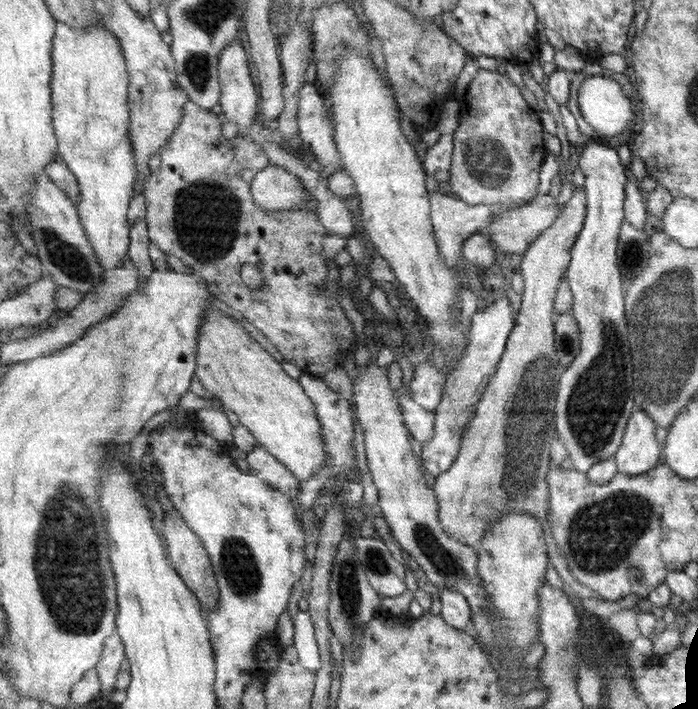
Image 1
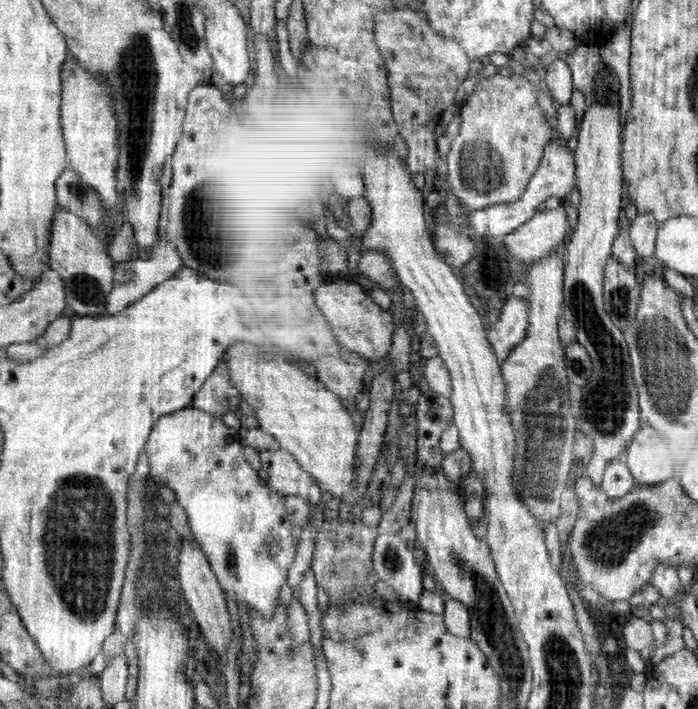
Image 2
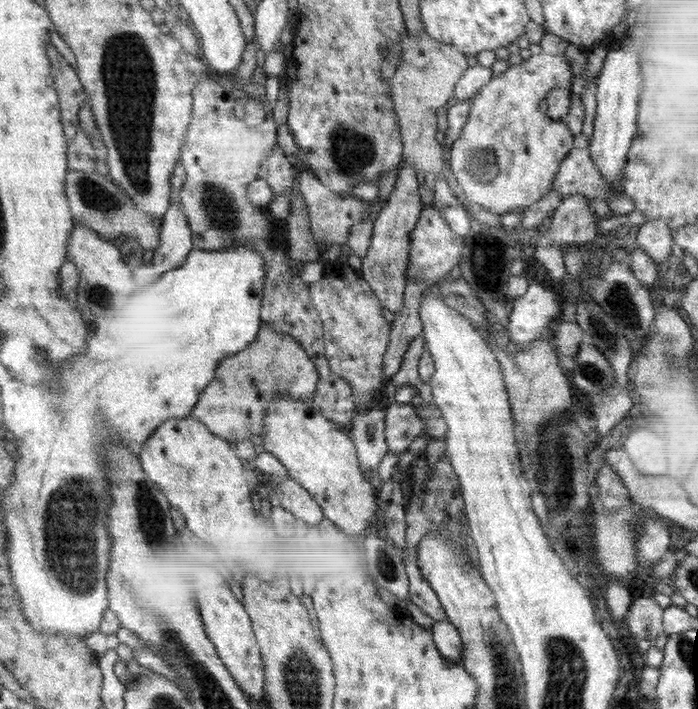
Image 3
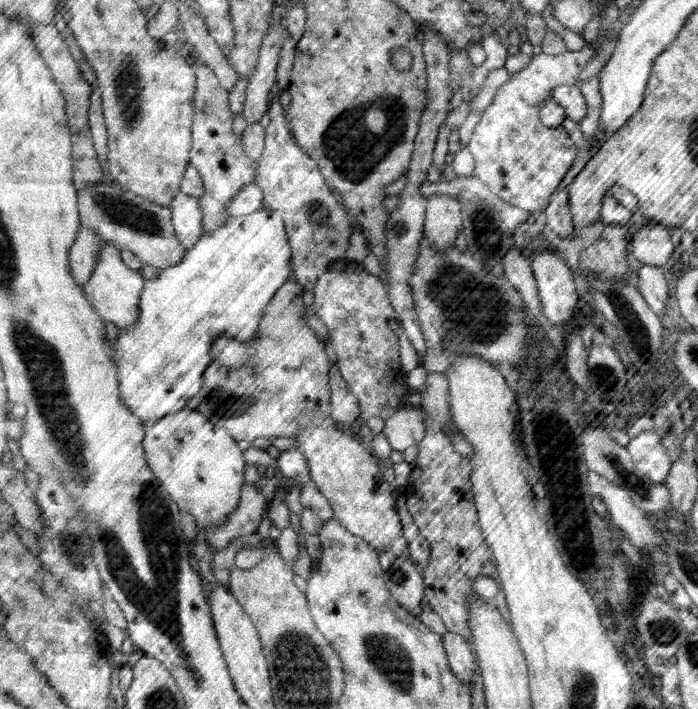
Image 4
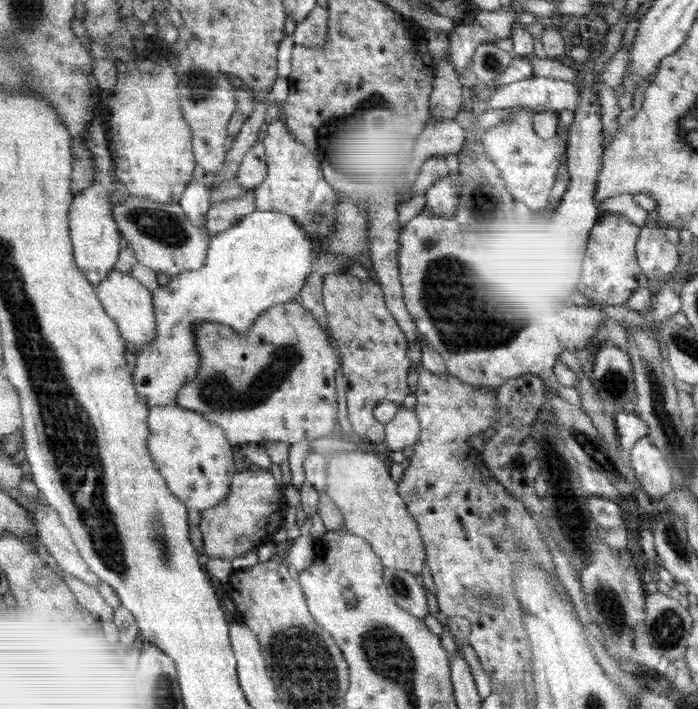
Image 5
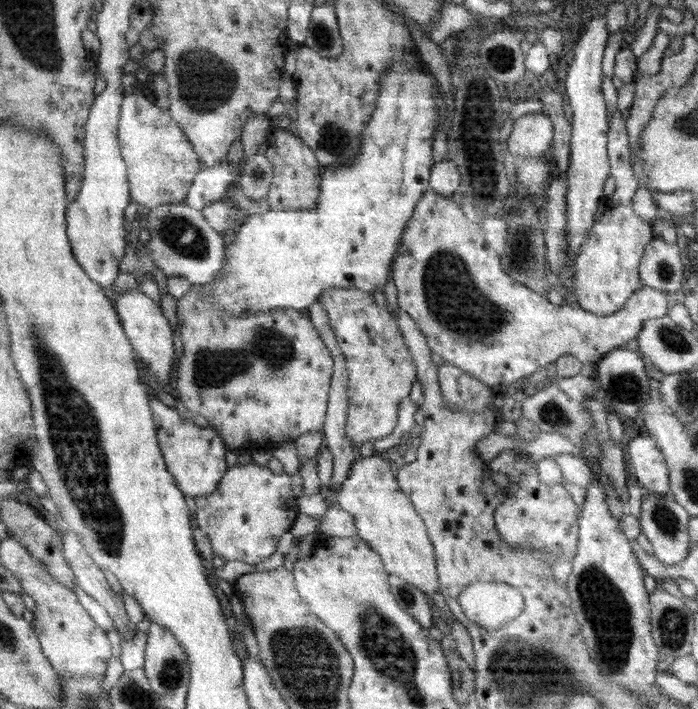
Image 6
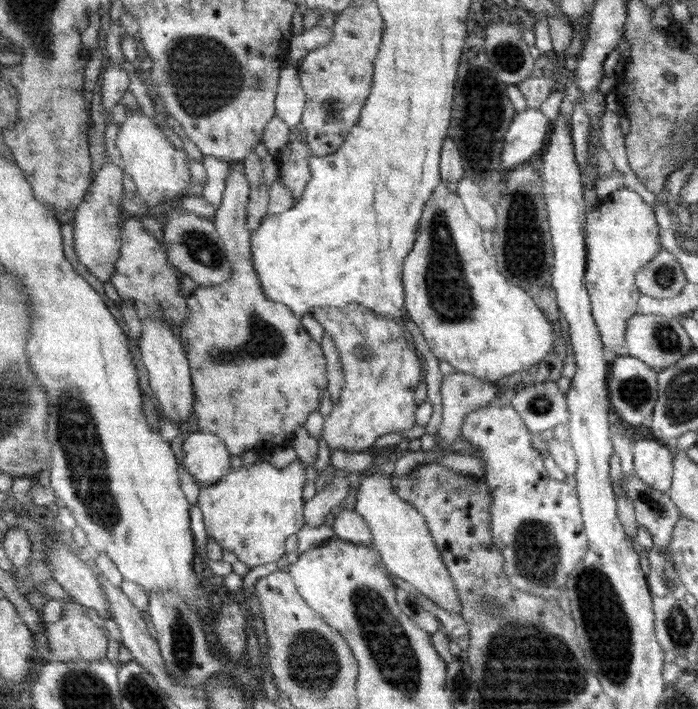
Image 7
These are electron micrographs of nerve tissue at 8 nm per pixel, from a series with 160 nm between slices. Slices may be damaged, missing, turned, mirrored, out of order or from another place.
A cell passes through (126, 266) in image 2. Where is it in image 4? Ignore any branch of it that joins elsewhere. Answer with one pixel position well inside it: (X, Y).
(188, 213)

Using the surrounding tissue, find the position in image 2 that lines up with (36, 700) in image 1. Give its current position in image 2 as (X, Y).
(36, 699)

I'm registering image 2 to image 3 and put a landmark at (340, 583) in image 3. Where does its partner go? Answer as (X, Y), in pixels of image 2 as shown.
(344, 581)

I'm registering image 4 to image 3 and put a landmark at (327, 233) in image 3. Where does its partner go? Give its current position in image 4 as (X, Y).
(329, 230)

